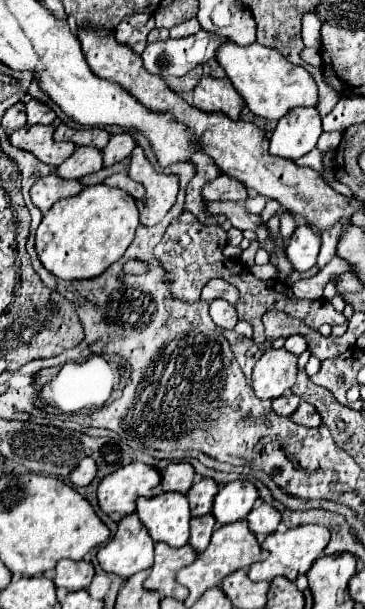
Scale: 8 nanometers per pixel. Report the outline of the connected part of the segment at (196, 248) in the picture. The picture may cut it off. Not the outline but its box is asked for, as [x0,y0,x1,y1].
[154,212,348,344]

